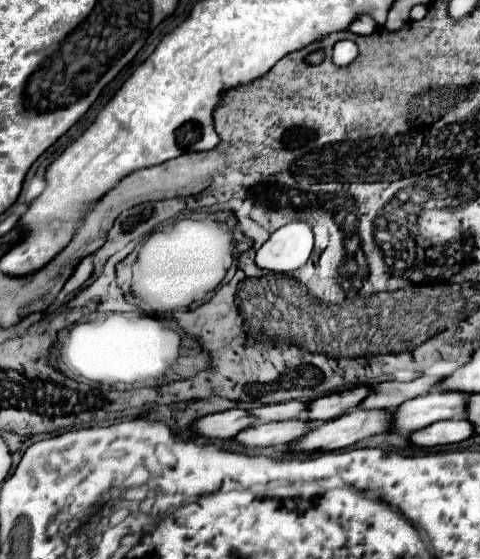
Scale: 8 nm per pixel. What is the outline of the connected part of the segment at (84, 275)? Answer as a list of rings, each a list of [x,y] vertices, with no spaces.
[[[85,257],[85,259],[79,263],[77,271],[71,275],[71,279],[67,281],[65,291],[67,291],[67,293],[71,293],[71,291],[81,289],[81,287],[83,287],[83,283],[91,277],[91,273],[93,273],[93,257]]]

